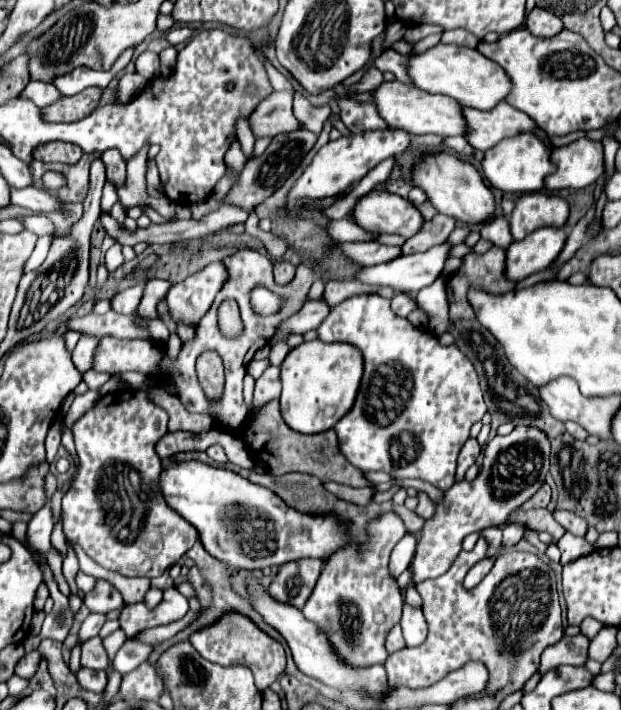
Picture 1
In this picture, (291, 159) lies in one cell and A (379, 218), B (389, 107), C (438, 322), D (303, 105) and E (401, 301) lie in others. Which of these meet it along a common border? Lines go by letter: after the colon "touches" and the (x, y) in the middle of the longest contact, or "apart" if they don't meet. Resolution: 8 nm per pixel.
A: apart
B: apart
C: apart
D: touches (310, 130)
E: apart

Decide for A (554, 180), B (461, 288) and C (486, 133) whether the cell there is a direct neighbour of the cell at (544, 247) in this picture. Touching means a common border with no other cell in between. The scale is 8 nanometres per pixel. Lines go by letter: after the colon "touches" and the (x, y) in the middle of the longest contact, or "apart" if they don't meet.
A: apart
B: touches (503, 269)
C: apart

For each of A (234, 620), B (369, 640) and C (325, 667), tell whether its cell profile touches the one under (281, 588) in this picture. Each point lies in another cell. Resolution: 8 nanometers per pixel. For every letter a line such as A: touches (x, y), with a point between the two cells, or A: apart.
A: apart
B: touches (315, 584)
C: touches (281, 601)

